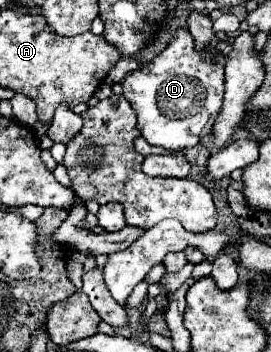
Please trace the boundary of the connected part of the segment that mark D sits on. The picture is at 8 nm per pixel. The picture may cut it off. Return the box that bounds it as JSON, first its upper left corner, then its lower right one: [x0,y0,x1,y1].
[123,27,227,151]

